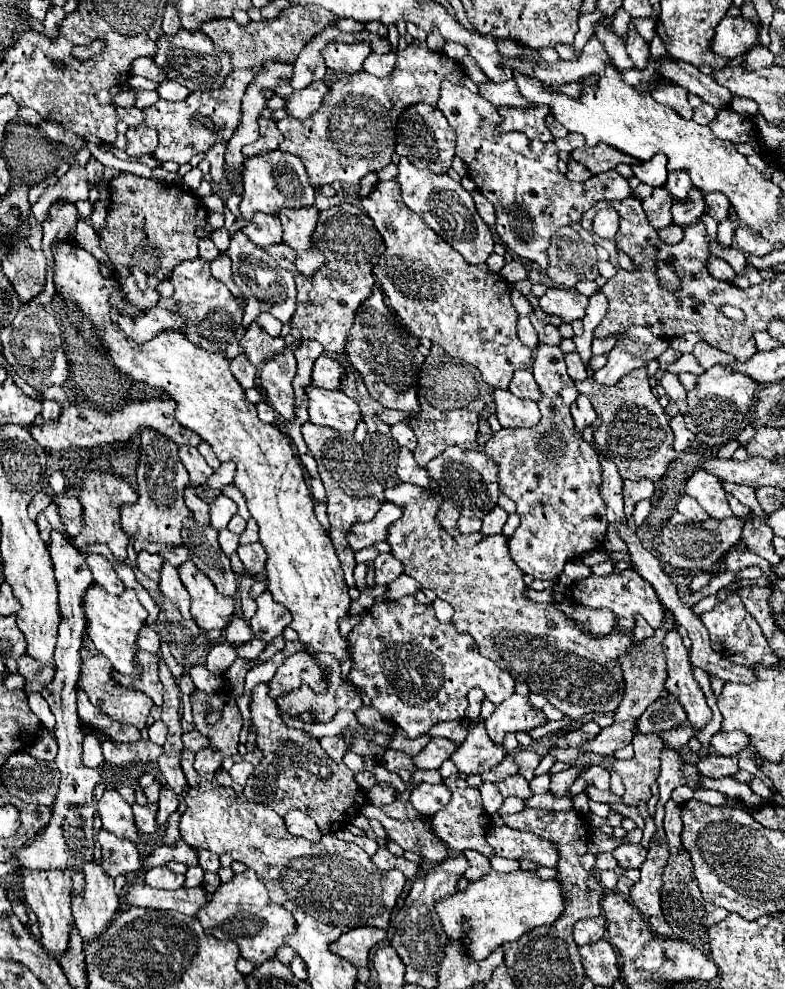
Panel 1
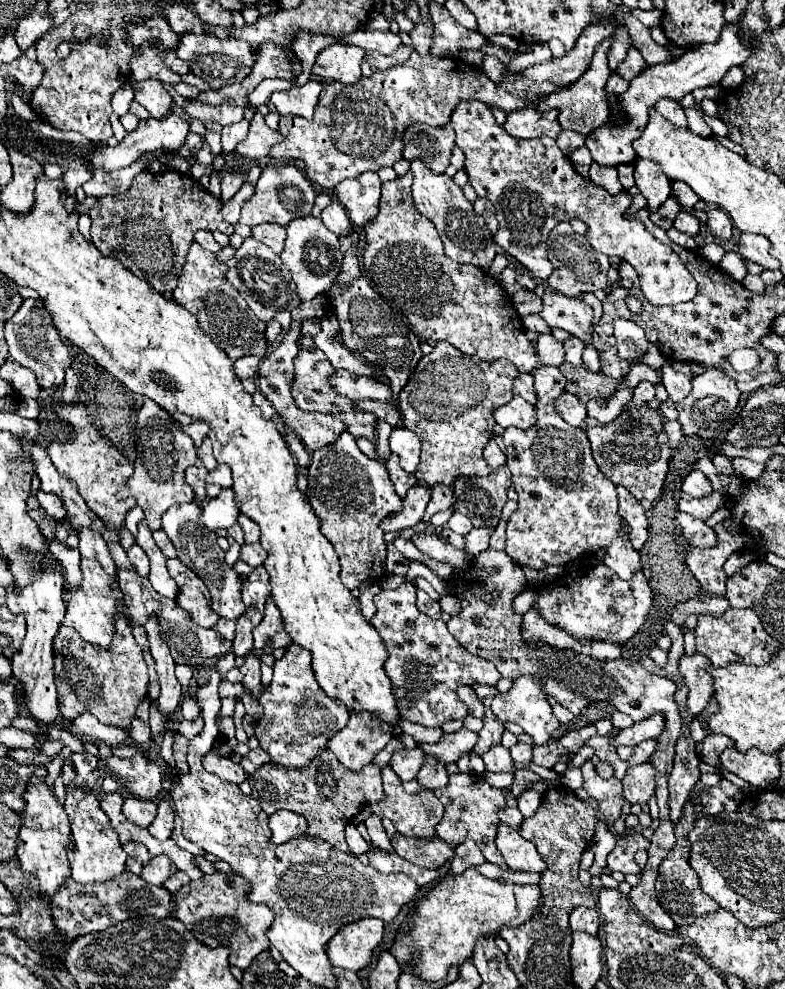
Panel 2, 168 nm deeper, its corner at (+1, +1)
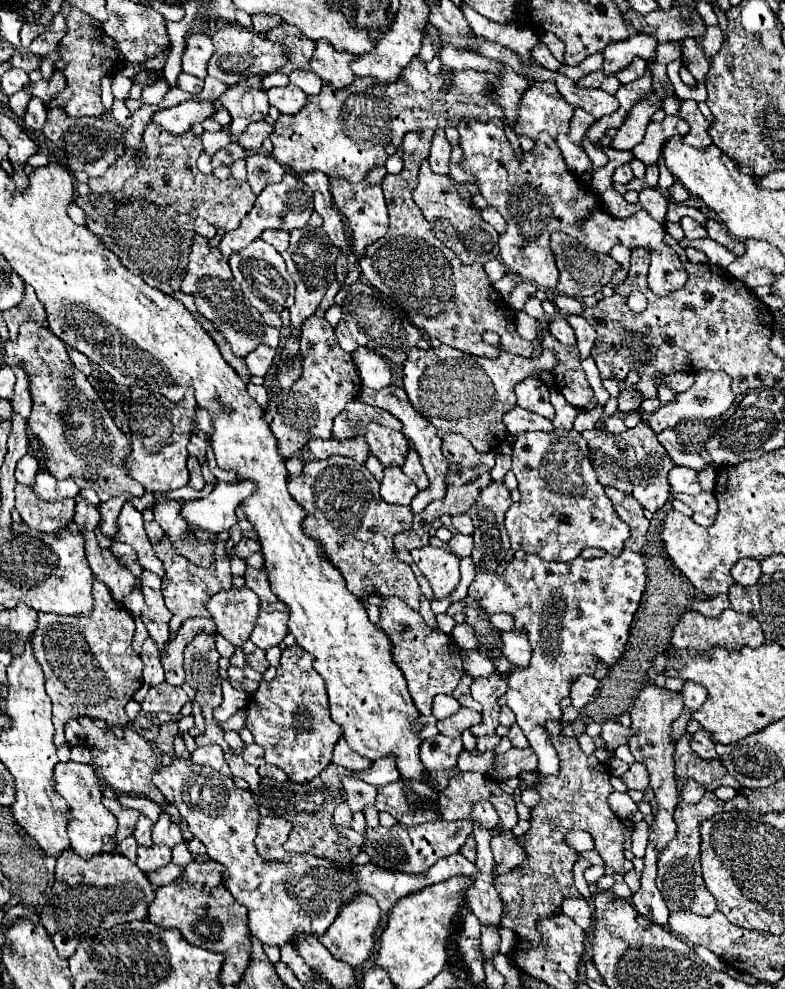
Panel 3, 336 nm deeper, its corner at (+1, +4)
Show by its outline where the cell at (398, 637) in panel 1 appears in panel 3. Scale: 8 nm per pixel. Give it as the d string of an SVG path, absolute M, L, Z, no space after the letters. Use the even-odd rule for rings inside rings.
M397 597L383 599L379 627L387 633L389 641L395 647L393 661L403 671L403 675L407 679L415 707L419 709L421 715L431 715L433 697L439 693L453 693L453 689L457 687L457 683L463 677L459 647L455 645L455 641L447 633L443 633L439 629L429 629L425 625L423 617L417 611L409 609Z

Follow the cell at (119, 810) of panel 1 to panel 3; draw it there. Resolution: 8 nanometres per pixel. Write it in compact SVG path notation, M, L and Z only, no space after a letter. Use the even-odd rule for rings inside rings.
M103 799L103 805L117 817L117 843L121 843L125 837L129 837L137 825L139 813L133 809L123 809L117 799Z

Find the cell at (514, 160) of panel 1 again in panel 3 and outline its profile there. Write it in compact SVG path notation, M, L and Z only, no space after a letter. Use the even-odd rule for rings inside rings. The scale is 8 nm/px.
M491 119L487 123L479 123L479 121L461 121L459 123L459 135L461 135L461 141L459 145L463 147L465 151L465 159L463 159L463 167L465 171L473 173L479 183L477 187L481 189L483 197L489 201L491 207L495 207L503 219L507 221L507 231L499 237L499 257L501 257L501 263L511 271L511 273L517 273L523 281L529 281L533 285L537 285L537 289L545 289L545 291L551 291L555 289L557 281L559 281L559 271L557 271L557 265L555 265L555 257L553 257L553 251L551 251L551 243L549 243L549 237L551 233L567 233L567 235L575 238L579 243L597 251L597 253L605 253L609 255L609 251L617 245L617 243L623 243L625 247L629 249L635 249L639 245L643 247L649 247L651 249L651 267L649 267L649 287L655 295L669 295L673 293L675 289L681 289L685 283L687 283L687 271L685 267L681 265L679 261L679 255L663 243L663 235L665 235L665 225L655 221L647 211L639 211L635 213L633 217L629 219L617 219L613 215L609 215L597 193L591 189L591 185L585 185L581 179L577 179L577 175L573 175L563 157L561 157L561 151L557 149L557 143L551 139L549 133L541 133L539 135L539 141L535 143L535 149L531 153L525 153L523 155L523 161L519 157L515 157L513 153L513 147L509 143L509 139L505 137L505 131L503 131L503 121L501 119Z

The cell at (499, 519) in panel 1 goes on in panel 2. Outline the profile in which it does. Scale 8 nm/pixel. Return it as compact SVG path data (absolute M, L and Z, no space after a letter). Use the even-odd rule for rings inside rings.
M473 528L465 540L467 540L467 546L465 546L465 552L469 556L477 556L479 552L487 550L489 548L489 538L491 538L491 532L489 528Z

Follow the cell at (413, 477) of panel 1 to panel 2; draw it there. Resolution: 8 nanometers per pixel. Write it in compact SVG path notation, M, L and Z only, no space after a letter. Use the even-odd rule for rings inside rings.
M391 454L391 458L387 460L387 470L389 470L389 476L391 476L391 482L395 484L395 492L399 498L405 498L407 490L413 488L417 484L417 478L409 472L405 472L401 466L399 466L399 460L397 460L397 454Z

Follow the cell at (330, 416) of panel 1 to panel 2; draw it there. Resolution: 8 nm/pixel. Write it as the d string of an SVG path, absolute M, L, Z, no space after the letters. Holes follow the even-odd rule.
M353 408L349 412L333 412L333 416L339 418L341 422L345 422L345 428L349 434L365 436L365 438L373 440L375 416L371 416L369 412L357 412L357 408Z

